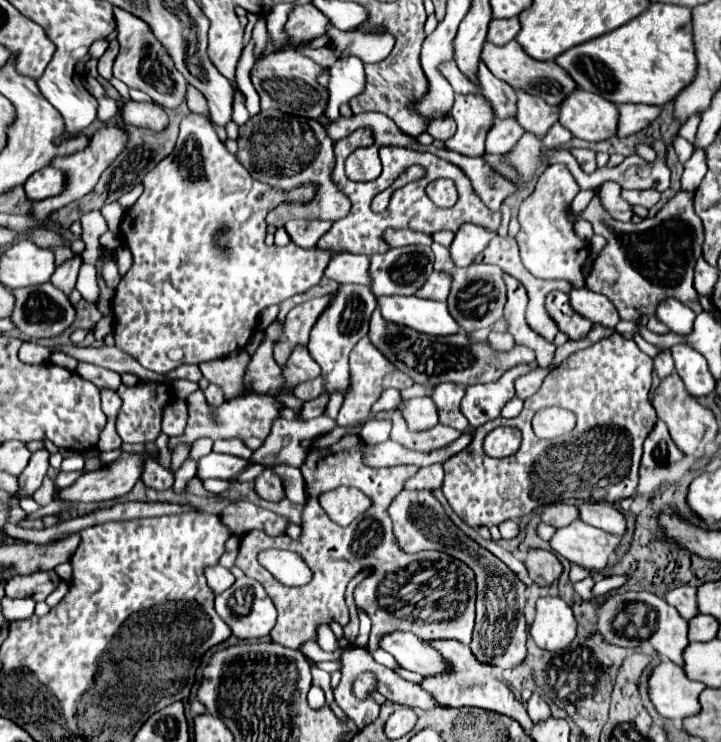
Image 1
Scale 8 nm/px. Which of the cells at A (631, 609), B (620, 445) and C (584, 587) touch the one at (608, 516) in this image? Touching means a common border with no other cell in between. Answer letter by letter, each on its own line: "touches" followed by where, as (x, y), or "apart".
A: apart
B: touches (597, 501)
C: apart

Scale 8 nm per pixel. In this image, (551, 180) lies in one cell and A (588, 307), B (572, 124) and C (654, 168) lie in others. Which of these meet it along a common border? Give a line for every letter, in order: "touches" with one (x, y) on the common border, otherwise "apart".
A: touches (578, 288)
B: apart
C: touches (575, 180)

